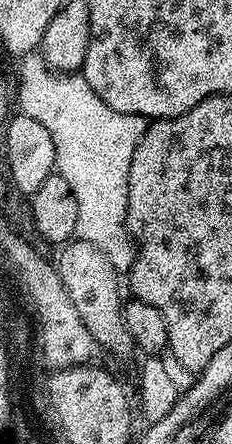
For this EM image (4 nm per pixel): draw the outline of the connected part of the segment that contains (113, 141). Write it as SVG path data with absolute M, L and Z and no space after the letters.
M29 54L19 61L20 64L20 108L23 115L34 118L34 122L42 122L46 130L50 130L50 138L54 138L54 154L56 155L55 171L74 190L74 202L78 202L78 226L76 236L98 246L106 258L110 258L110 266L118 273L127 273L136 257L136 245L128 232L128 179L130 178L130 162L134 158L134 150L148 129L149 121L143 116L122 114L118 110L110 110L94 90L90 90L90 82L82 74L53 72L45 64L39 54Z

